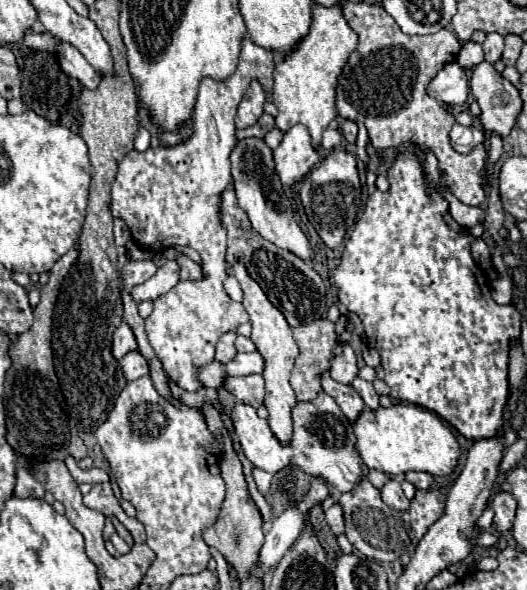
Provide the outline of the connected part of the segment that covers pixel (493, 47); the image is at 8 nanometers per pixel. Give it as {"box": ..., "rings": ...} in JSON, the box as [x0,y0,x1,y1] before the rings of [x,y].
{"box":[482,32,504,64],"rings":[[[490,32],[486,36],[486,42],[482,44],[484,46],[484,60],[488,60],[490,64],[494,64],[496,60],[500,60],[502,56],[502,48],[504,48],[504,38],[496,32]]]}

